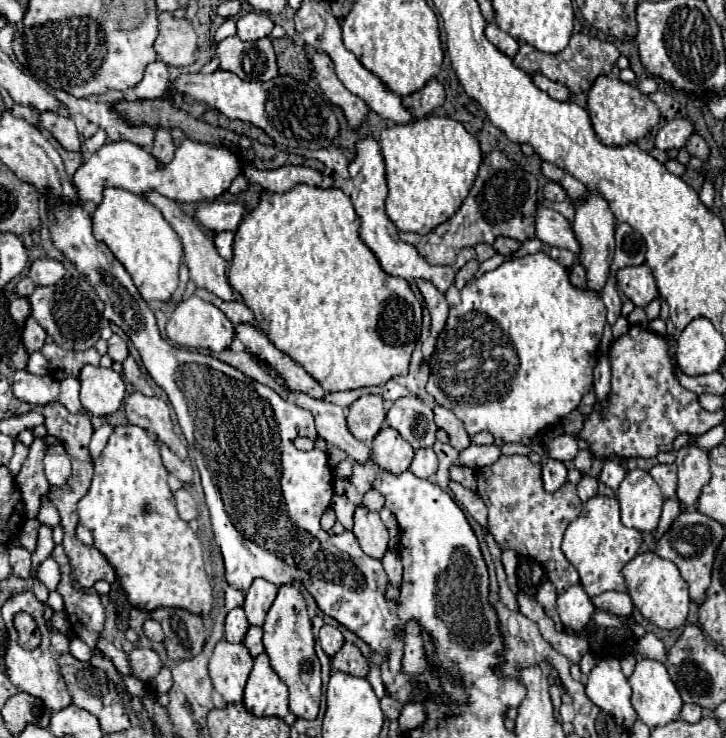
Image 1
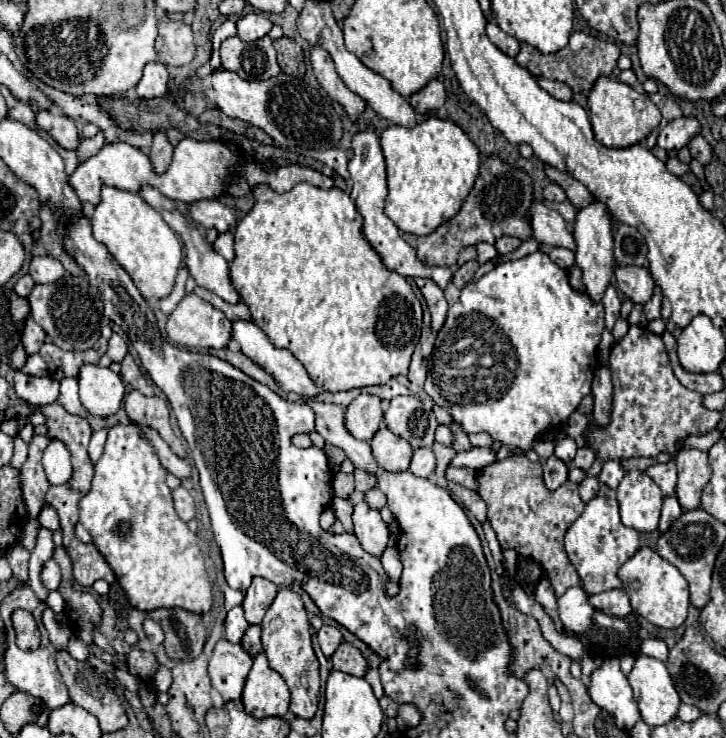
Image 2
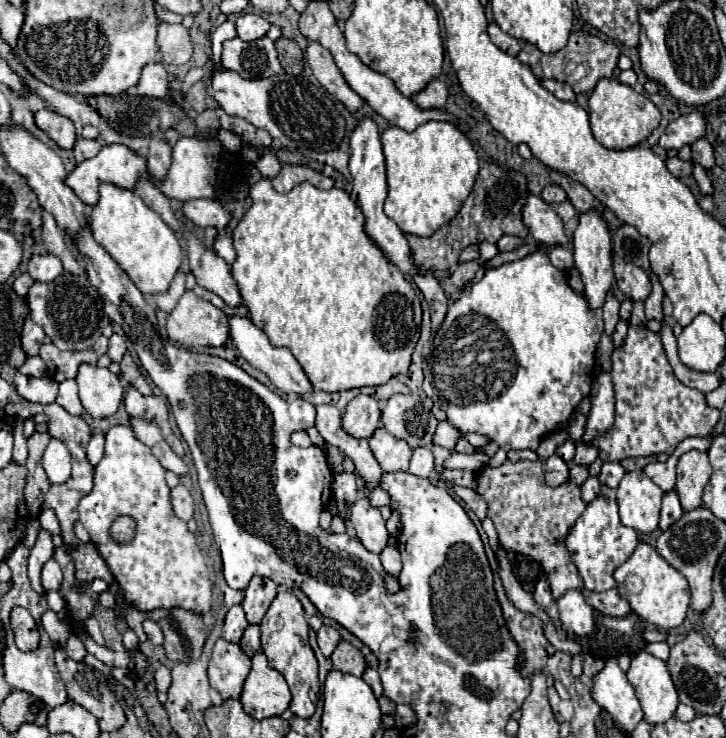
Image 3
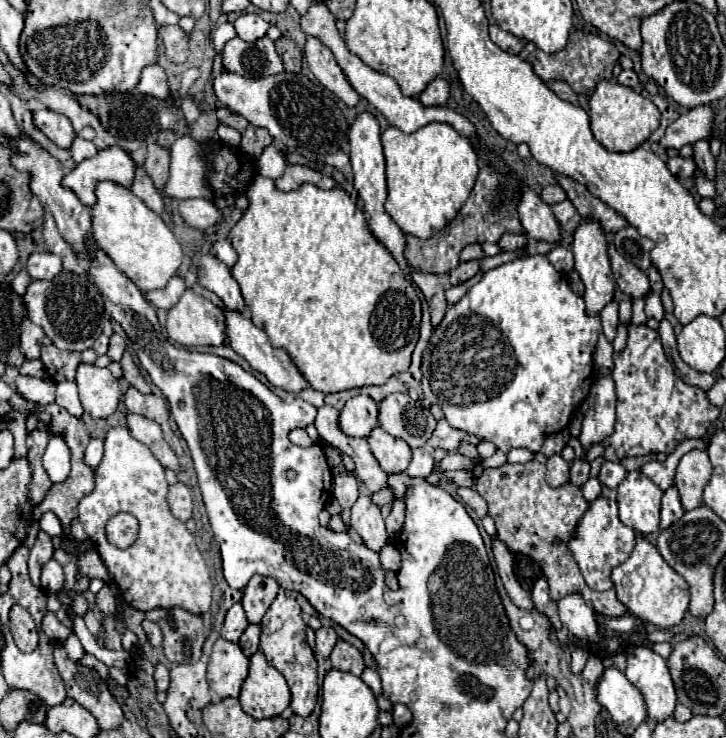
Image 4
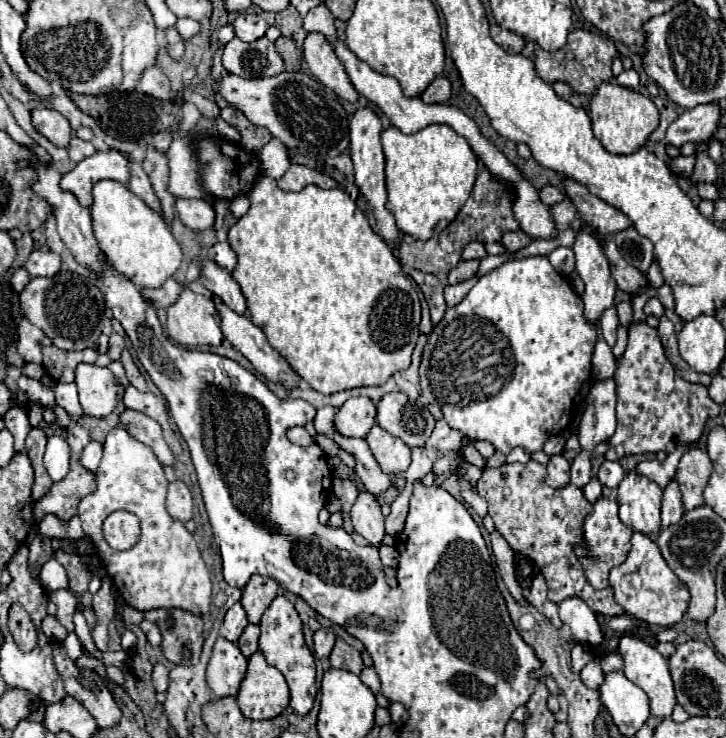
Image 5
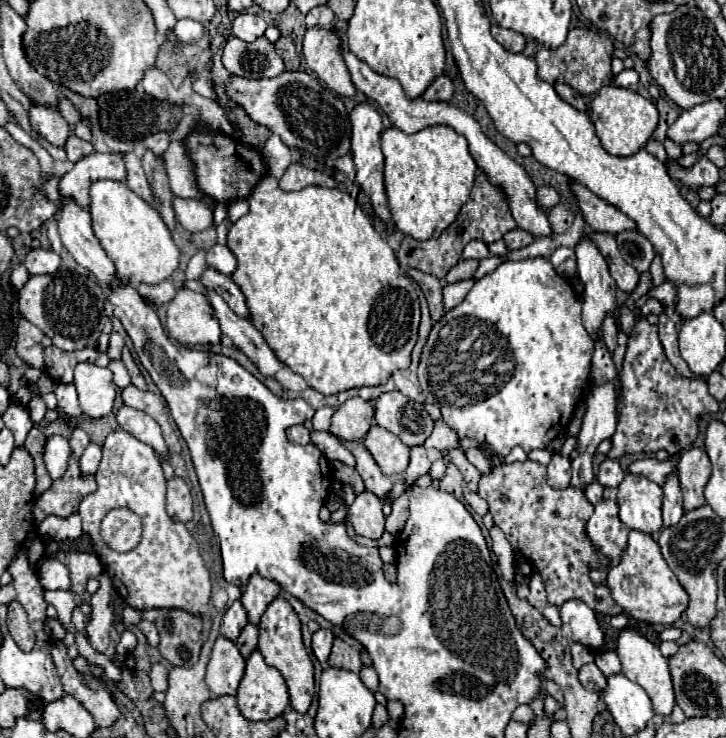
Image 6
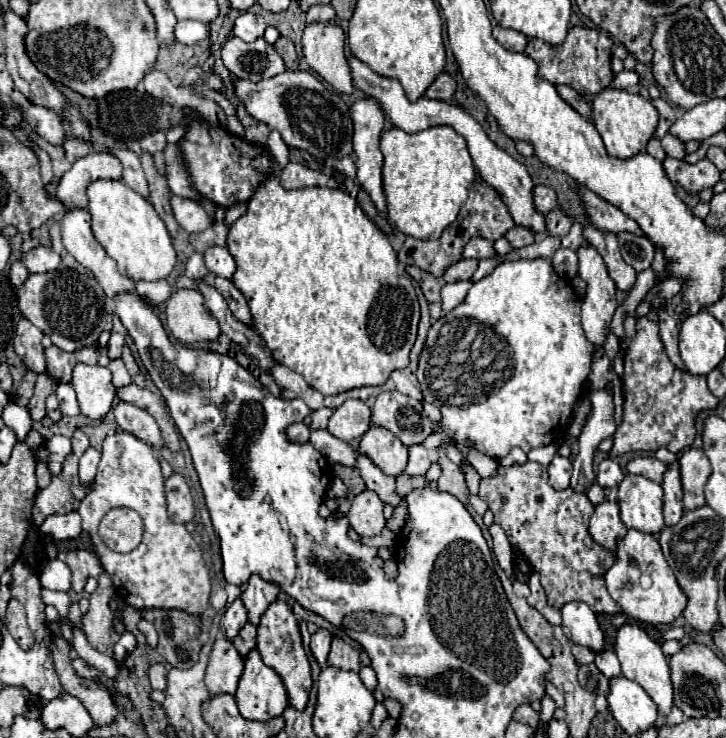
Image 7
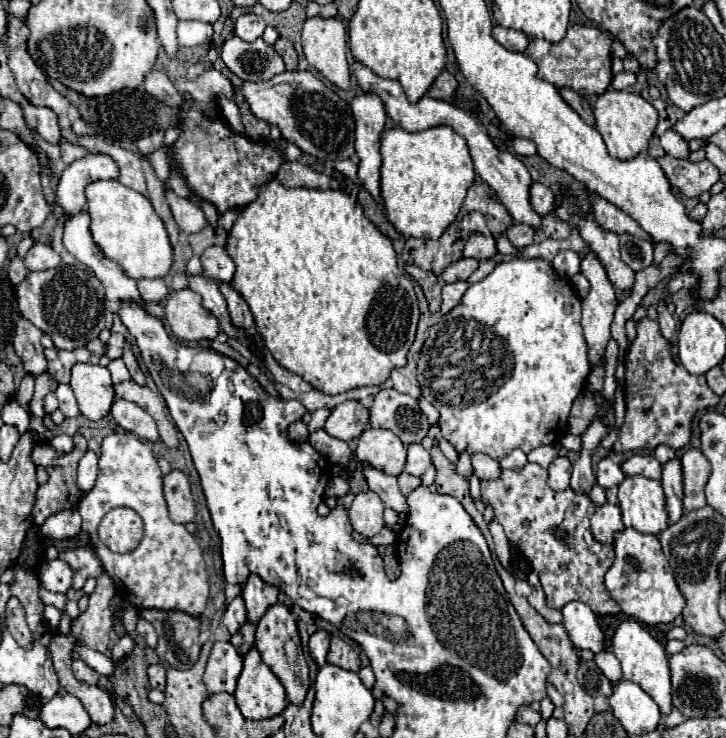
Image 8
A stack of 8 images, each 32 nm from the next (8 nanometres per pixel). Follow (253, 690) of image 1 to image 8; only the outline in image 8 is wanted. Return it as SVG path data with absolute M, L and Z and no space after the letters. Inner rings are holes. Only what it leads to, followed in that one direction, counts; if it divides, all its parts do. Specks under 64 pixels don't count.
M256 648L244 654L244 666L234 698L242 716L250 720L264 720L282 714L288 704L284 686L280 684L278 676L262 662Z

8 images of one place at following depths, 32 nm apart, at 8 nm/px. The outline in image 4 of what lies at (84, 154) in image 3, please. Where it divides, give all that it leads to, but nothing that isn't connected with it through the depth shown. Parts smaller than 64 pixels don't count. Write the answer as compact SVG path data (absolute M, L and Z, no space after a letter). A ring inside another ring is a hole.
M74 138L74 142L72 142L72 146L70 146L70 156L72 156L72 160L78 164L78 162L82 162L82 160L86 160L86 158L92 158L94 154L98 152L98 148L92 144L92 142L88 142L88 140L82 140L82 138Z

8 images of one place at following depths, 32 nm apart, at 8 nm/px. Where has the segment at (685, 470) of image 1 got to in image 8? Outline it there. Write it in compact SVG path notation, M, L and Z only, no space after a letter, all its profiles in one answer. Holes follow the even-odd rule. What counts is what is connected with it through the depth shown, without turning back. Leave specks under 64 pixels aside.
M696 448L682 454L682 474L684 474L684 508L698 510L706 506L704 486L710 478L710 464L704 454Z

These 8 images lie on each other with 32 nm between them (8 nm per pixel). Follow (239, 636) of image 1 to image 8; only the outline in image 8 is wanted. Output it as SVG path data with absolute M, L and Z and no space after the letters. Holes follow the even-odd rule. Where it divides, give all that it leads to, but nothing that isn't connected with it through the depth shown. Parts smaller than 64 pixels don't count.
M236 596L236 598L226 606L226 612L224 612L224 616L222 616L222 624L228 628L230 634L234 634L244 622L246 622L244 600L242 600L242 596Z

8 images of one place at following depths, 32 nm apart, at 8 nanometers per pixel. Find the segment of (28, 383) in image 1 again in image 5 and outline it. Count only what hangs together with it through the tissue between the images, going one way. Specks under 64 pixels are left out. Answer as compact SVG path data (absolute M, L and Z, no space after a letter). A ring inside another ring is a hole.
M20 376L18 386L20 386L20 390L24 390L24 392L28 394L30 400L38 400L38 402L42 402L44 406L52 406L52 404L56 404L56 402L54 402L54 390L42 386L38 380Z

